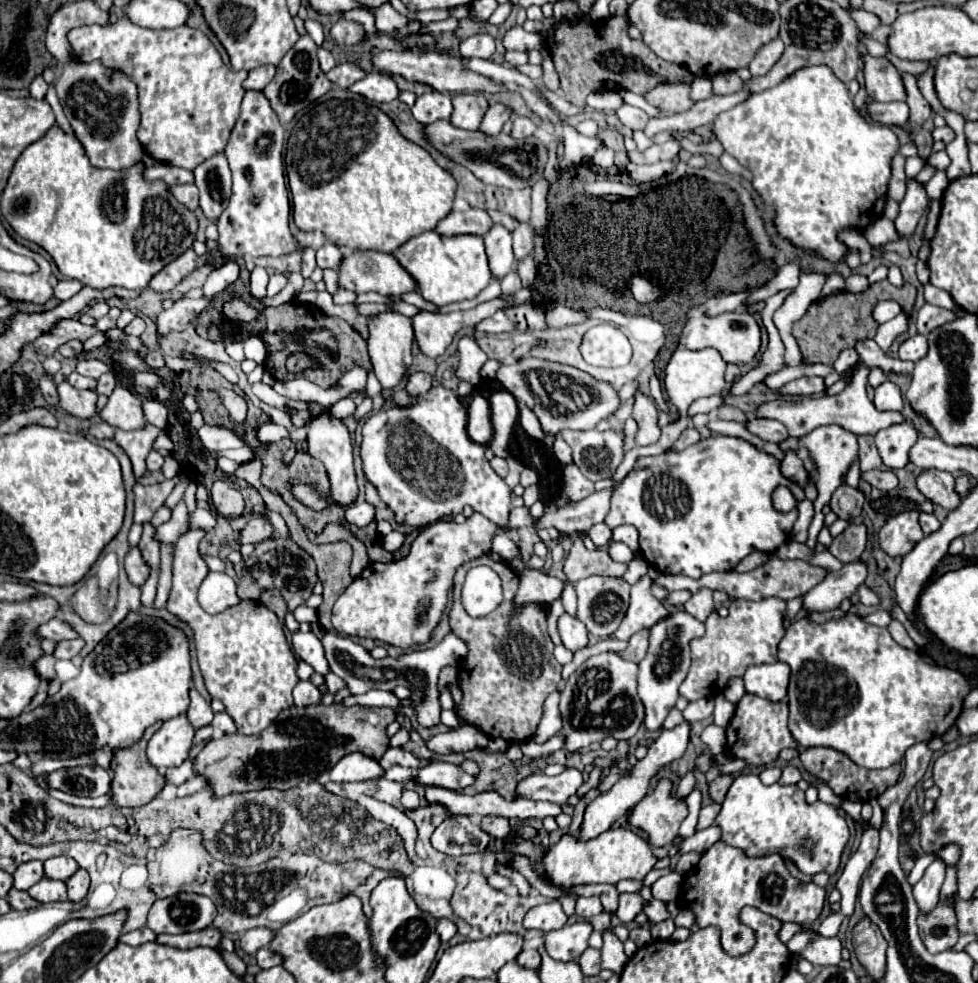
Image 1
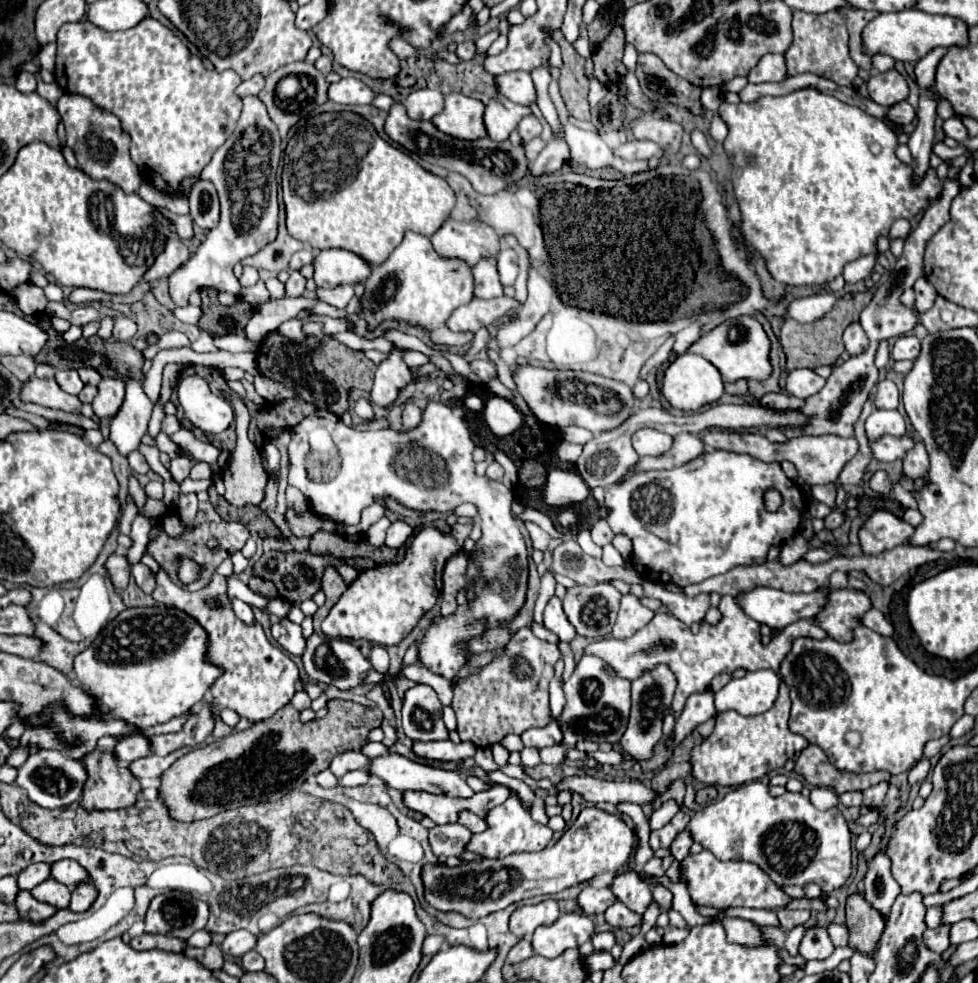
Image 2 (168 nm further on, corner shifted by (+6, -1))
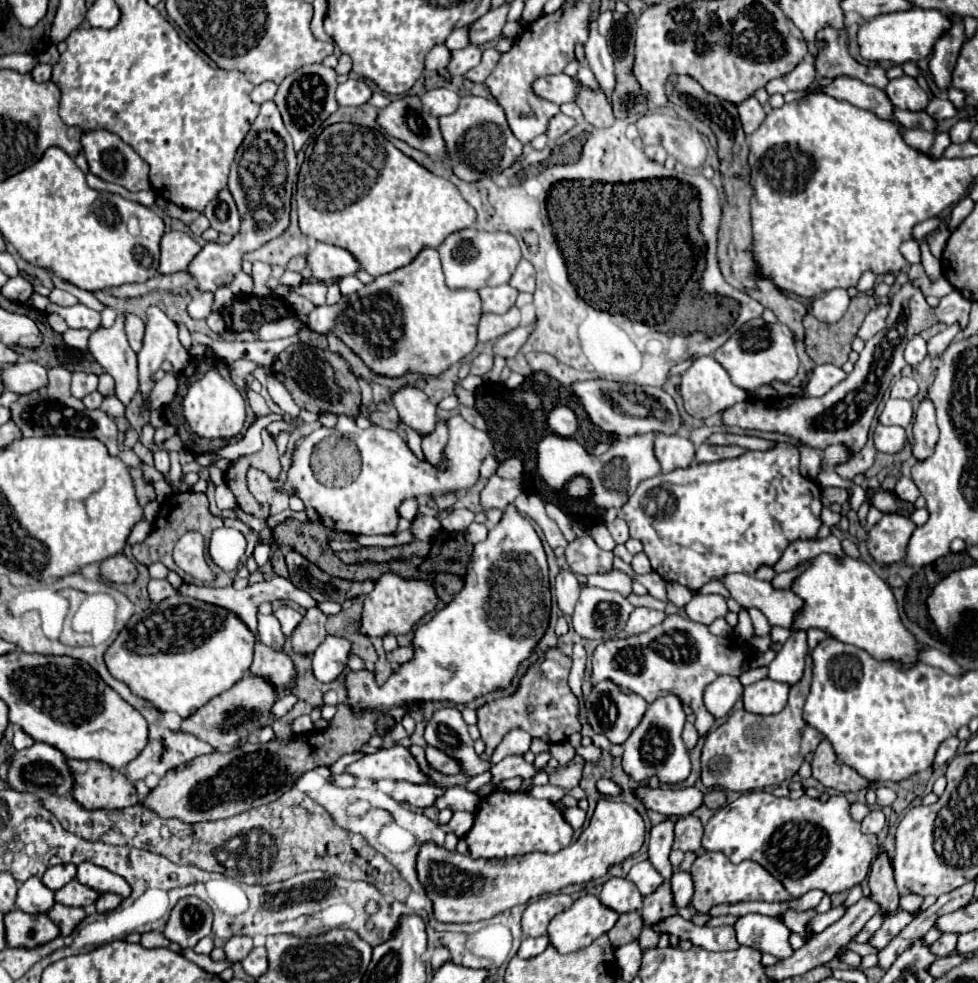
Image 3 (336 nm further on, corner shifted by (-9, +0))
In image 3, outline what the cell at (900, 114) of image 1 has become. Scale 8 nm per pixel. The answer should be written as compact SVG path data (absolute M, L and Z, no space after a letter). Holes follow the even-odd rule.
M932 99L926 107L926 113L932 115L934 119L950 119L958 115L958 109L952 105L950 99Z

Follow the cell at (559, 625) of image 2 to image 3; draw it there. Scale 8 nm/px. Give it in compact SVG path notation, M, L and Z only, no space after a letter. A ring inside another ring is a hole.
M560 571L556 577L556 599L558 607L570 615L580 595L580 583L572 571Z

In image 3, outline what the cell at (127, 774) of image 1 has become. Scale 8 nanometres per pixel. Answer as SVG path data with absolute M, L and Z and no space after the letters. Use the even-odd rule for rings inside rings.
M68 759L68 767L72 767L72 775L76 775L72 797L84 809L126 809L138 803L134 785L108 765Z

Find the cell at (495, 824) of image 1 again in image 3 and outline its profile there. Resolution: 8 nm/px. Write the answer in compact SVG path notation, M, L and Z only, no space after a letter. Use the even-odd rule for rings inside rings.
M450 787L444 791L444 795L440 795L440 799L436 799L434 807L438 809L452 809L452 811L470 811L476 813L478 809L478 801L480 797L466 791L464 787Z

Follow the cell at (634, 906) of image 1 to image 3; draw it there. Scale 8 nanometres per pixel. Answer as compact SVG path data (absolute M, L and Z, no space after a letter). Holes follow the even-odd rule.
M642 861L642 863L634 865L634 867L630 869L630 873L628 873L628 879L640 889L642 895L652 893L652 891L658 889L660 883L664 881L662 875L652 867L650 861Z

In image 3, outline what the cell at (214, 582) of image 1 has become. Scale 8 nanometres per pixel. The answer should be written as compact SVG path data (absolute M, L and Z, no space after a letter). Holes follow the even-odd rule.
M258 615L258 633L260 633L260 641L266 647L272 647L276 651L284 649L284 633L280 629L280 623L274 615Z

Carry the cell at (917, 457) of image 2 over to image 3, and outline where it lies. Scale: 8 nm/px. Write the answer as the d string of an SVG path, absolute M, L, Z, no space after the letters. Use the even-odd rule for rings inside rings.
M928 397L922 399L916 419L912 425L914 431L914 443L912 443L912 453L916 459L926 459L932 455L936 439L938 439L938 427L936 427L936 415L932 401Z

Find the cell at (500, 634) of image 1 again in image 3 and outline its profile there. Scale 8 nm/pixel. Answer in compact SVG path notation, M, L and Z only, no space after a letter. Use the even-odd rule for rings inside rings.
M550 649L544 659L538 661L532 669L542 669L540 679L530 679L524 675L520 679L520 687L512 697L504 697L492 703L486 703L484 707L478 709L478 729L482 733L482 741L486 743L486 755L490 757L502 737L512 731L512 729L524 729L532 737L544 739L546 743L562 743L566 741L572 733L582 731L582 723L578 719L578 697L572 695L568 687L568 673L572 667L572 659L562 655L558 649ZM544 661L544 663L542 663ZM542 663L542 665L540 665Z

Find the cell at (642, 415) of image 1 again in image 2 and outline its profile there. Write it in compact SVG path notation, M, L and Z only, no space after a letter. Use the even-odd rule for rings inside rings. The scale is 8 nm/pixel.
M641 428L633 434L633 448L639 456L661 456L673 444L673 436L653 428Z

